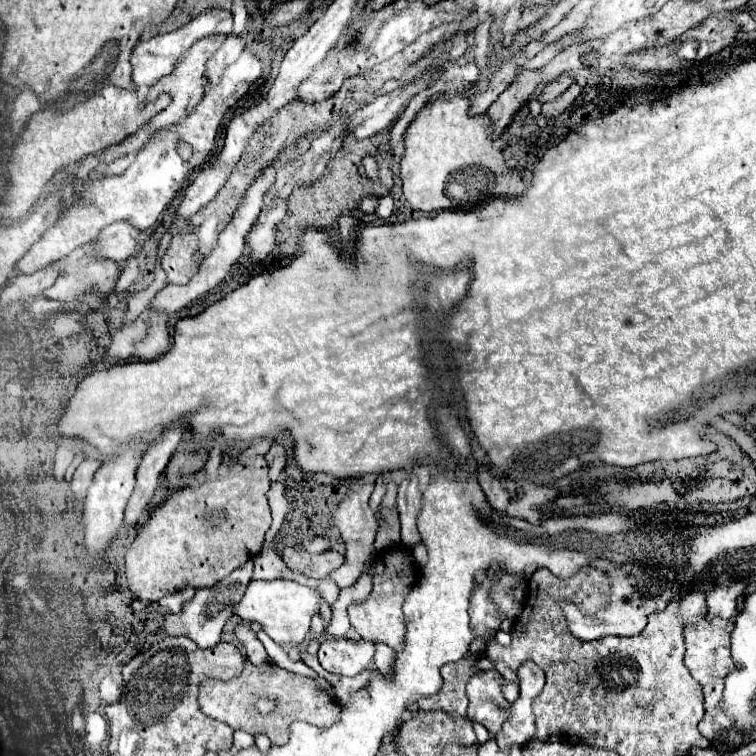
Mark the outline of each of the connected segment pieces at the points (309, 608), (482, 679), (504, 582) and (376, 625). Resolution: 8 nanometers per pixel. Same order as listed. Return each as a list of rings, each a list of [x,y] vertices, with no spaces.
[[[331,579],[319,581],[317,589],[301,585],[297,581],[251,581],[241,603],[235,607],[235,615],[249,621],[259,621],[263,631],[279,645],[301,645],[309,637],[311,617],[319,613],[319,601],[325,599],[327,605],[333,605],[339,597],[339,587]]]
[[[481,671],[467,683],[467,697],[467,717],[495,735],[501,729],[501,723],[509,717],[511,707],[501,693],[501,677],[495,671]]]
[[[501,575],[499,583],[495,583],[491,587],[491,599],[493,603],[499,607],[499,611],[503,613],[503,617],[507,617],[509,621],[515,621],[521,617],[521,611],[523,611],[523,605],[519,601],[515,601],[507,589],[517,585],[519,581],[523,581],[521,577],[515,577],[515,575]]]
[[[391,549],[391,551],[377,553],[377,555],[381,555],[381,557],[375,557],[375,565],[373,565],[373,591],[363,603],[351,605],[347,609],[349,619],[351,619],[351,625],[355,627],[355,631],[365,641],[373,641],[373,643],[381,641],[381,643],[389,645],[393,651],[401,651],[403,635],[405,635],[405,621],[403,621],[401,605],[403,605],[405,595],[411,591],[411,587],[415,585],[415,581],[419,577],[419,573],[415,573],[415,571],[419,571],[419,567],[405,549]]]

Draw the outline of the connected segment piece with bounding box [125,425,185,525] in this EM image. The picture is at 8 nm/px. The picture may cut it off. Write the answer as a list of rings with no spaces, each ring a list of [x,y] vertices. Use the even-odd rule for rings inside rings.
[[[173,425],[169,429],[165,429],[161,433],[161,441],[155,441],[155,445],[151,445],[143,459],[141,459],[141,467],[137,471],[137,487],[127,503],[127,509],[125,509],[125,523],[131,525],[135,523],[143,509],[149,505],[153,493],[155,493],[155,487],[159,483],[159,477],[161,473],[165,471],[173,451],[177,449],[181,437],[183,437],[183,427],[179,425]]]

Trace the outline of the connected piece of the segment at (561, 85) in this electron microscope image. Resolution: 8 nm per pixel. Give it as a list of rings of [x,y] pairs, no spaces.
[[[563,73],[561,77],[557,77],[553,83],[549,83],[549,85],[543,89],[543,93],[539,95],[539,101],[541,101],[541,103],[545,103],[545,101],[555,99],[555,97],[557,97],[557,95],[561,95],[563,91],[567,91],[575,81],[577,81],[575,77],[571,77],[571,75],[567,75],[567,73]]]

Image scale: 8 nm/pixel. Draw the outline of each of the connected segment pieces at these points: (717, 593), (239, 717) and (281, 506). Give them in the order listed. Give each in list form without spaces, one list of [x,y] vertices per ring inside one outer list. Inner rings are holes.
[[[735,583],[733,587],[717,587],[707,595],[707,619],[731,619],[737,613],[737,601],[745,591],[745,583]]]
[[[245,661],[245,669],[241,671],[241,675],[237,675],[231,681],[219,681],[219,679],[201,681],[199,707],[207,717],[223,721],[233,729],[243,729],[251,735],[265,733],[275,745],[287,743],[289,739],[287,731],[293,721],[305,721],[315,727],[331,727],[337,721],[337,711],[339,711],[337,701],[317,691],[317,685],[311,677],[285,671],[275,663],[263,663],[255,667],[251,661]],[[261,697],[277,699],[279,705],[277,711],[273,711],[273,715],[257,715],[255,701]]]
[[[273,483],[271,485],[271,491],[269,491],[269,505],[271,505],[271,513],[273,513],[273,523],[271,523],[271,529],[267,531],[265,539],[267,541],[273,541],[275,535],[279,533],[281,525],[283,525],[283,519],[289,511],[289,503],[287,503],[287,489],[283,483]]]

